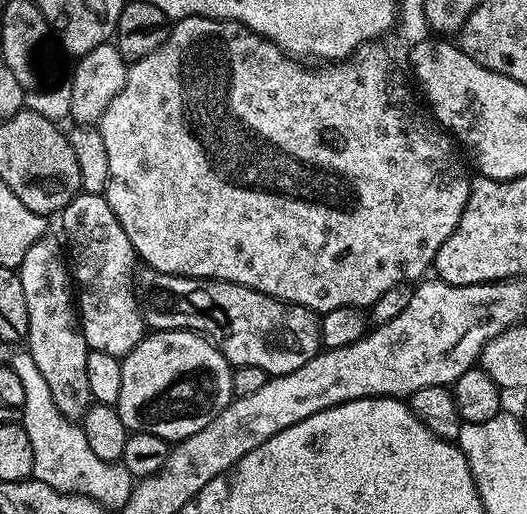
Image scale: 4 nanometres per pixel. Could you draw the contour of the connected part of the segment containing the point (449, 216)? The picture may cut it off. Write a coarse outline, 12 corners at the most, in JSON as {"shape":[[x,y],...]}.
{"shape":[[183,17],[99,120],[134,254],[318,315],[420,282],[454,138],[381,43]]}

